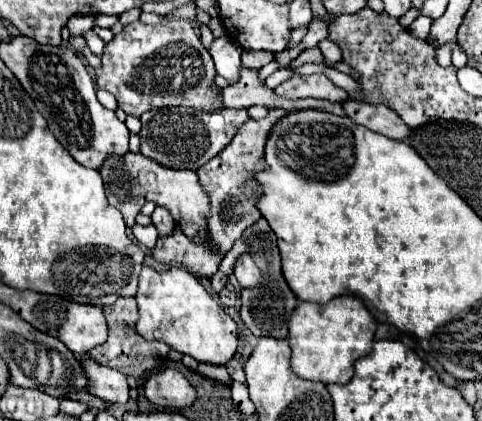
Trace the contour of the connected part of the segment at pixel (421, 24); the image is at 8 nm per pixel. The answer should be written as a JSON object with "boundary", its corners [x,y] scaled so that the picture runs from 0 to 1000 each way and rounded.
{"boundary":[[[867,38],[855,57],[851,57],[851,81],[859,81],[863,90],[871,90],[871,95],[884,95],[888,90],[888,81],[892,81],[892,62],[896,62],[896,43],[888,43],[888,38]]]}

